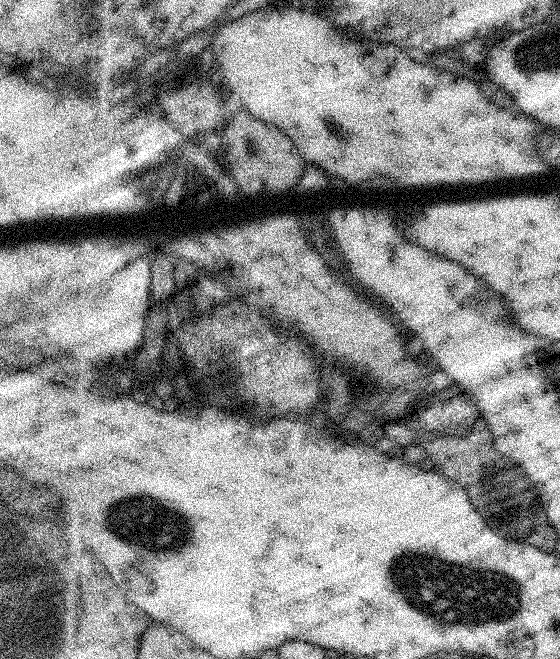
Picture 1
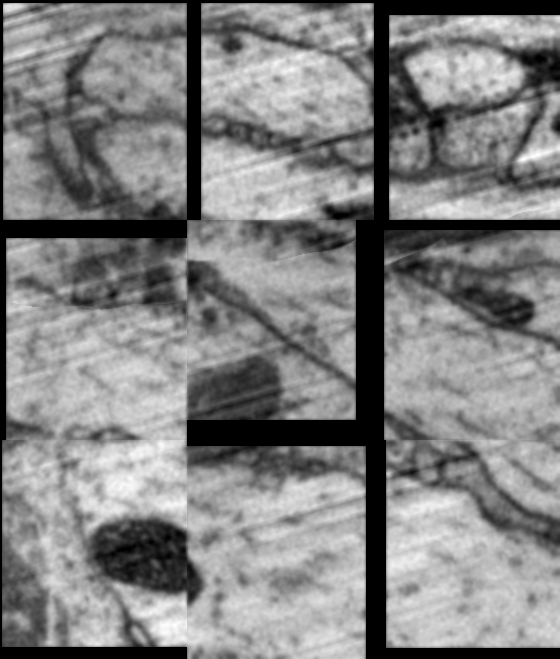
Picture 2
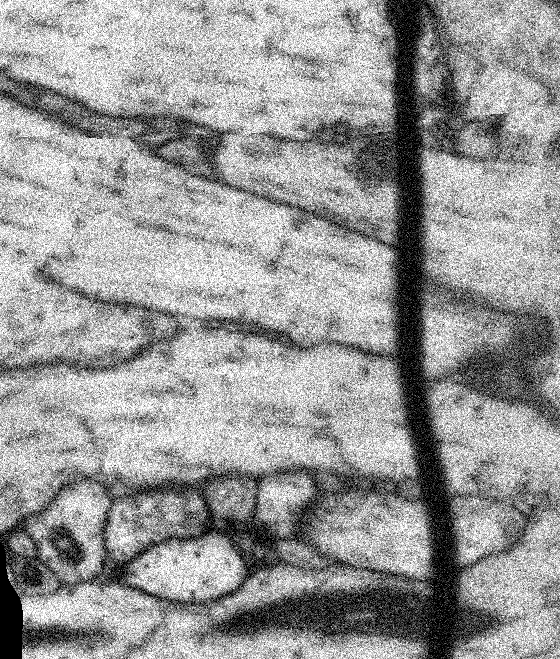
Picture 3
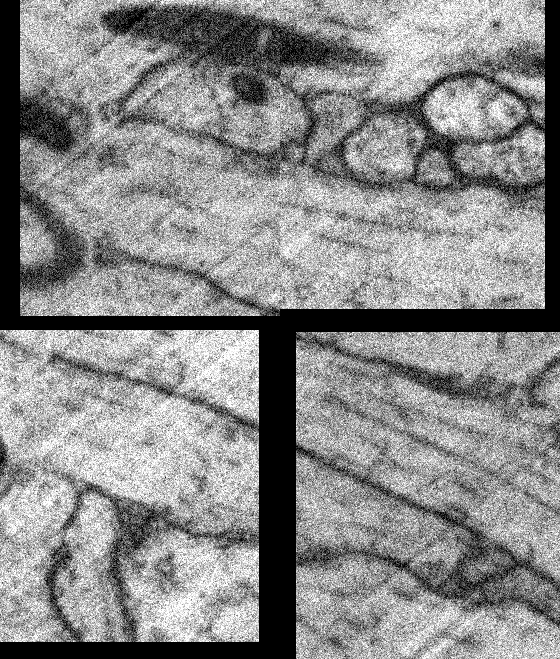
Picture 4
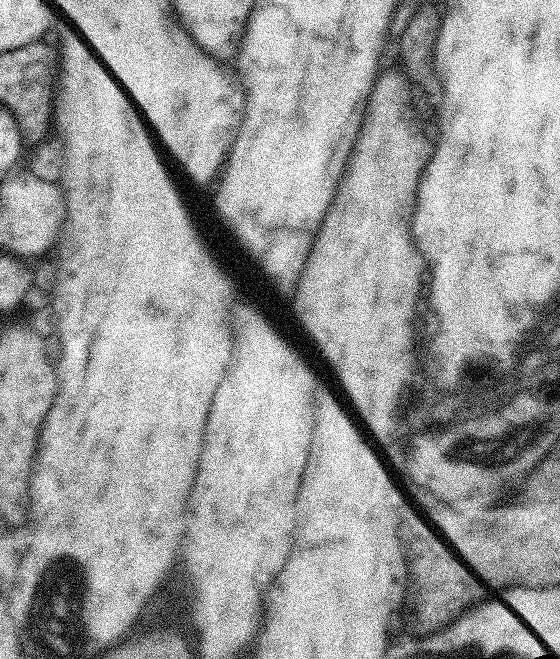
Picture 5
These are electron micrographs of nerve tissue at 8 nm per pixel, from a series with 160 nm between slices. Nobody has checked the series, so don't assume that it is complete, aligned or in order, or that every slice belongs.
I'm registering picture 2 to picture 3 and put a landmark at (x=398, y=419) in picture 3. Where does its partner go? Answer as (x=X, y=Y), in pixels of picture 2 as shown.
(x=243, y=188)

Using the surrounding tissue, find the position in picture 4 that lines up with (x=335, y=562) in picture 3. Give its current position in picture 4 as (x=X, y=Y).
(x=347, y=104)

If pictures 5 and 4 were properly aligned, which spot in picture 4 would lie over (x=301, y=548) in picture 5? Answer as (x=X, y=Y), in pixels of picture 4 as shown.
(x=6, y=365)

